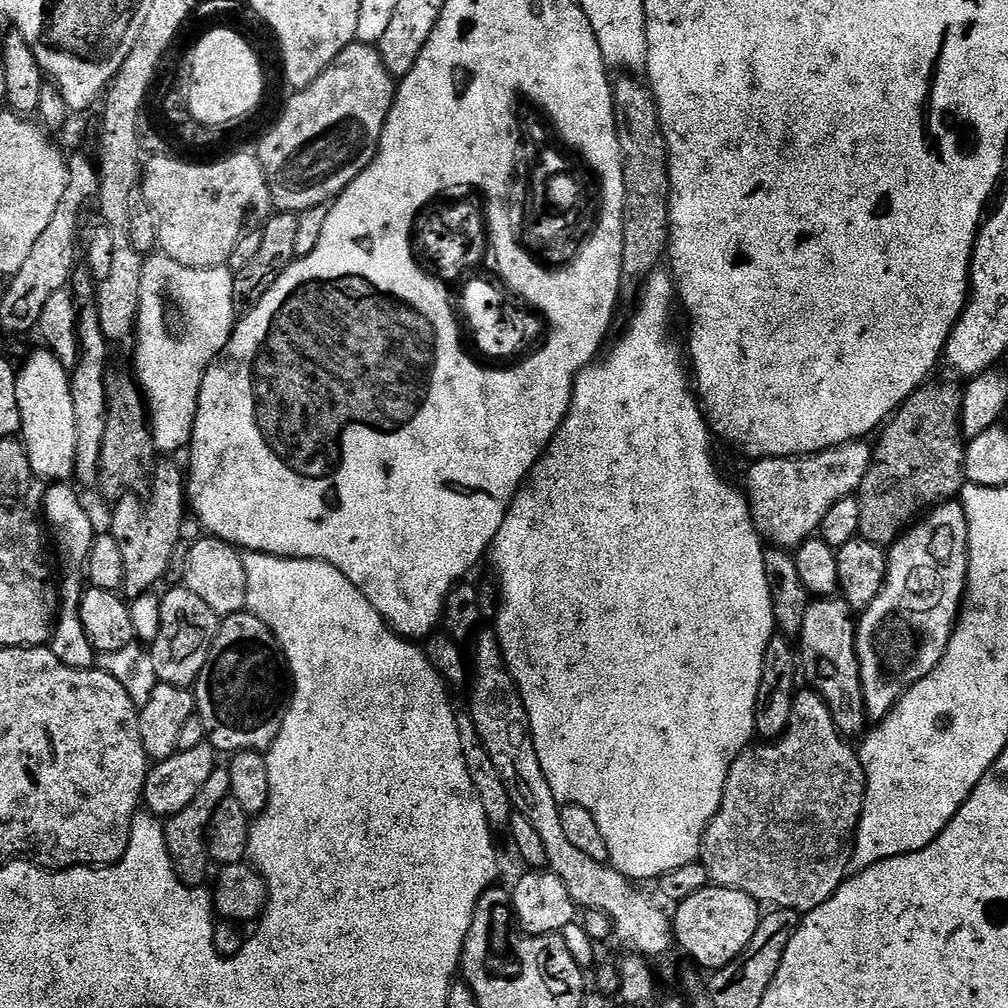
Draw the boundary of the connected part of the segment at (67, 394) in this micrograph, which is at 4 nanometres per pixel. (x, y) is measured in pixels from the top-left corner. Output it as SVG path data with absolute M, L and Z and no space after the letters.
M39 348L17 371L16 393L20 431L33 477L43 482L68 482L75 468L74 404L69 369L47 348Z

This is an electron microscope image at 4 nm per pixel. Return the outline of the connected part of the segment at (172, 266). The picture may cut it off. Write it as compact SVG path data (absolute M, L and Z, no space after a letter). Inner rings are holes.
M152 254L145 259L144 269L142 270L142 294L140 295L140 316L136 319L136 330L134 333L134 345L136 344L136 372L134 379L140 385L145 397L147 407L150 409L150 427L152 429L152 441L156 444L157 453L180 452L189 447L192 443L192 431L196 421L196 399L200 396L200 387L204 381L204 376L208 373L208 368L216 359L220 357L224 347L230 342L232 329L236 327L238 314L234 310L234 273L231 268L187 268L178 262L174 262L168 256L163 254ZM168 288L176 295L176 300L180 303L180 312L184 315L184 324L188 329L185 330L184 336L176 337L168 333L168 316L164 313L164 295L167 294Z

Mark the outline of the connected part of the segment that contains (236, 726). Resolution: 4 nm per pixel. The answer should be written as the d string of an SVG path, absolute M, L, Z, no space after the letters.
M243 610L223 617L214 646L194 685L195 715L205 728L207 743L217 753L267 753L282 730L290 703L288 660L268 629L253 612Z

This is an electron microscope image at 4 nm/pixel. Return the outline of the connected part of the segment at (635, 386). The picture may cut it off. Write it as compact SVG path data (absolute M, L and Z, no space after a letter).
M657 270L644 281L642 291L639 293L640 309L632 316L632 321L628 324L628 329L624 332L624 337L612 348L612 353L599 361L600 368L589 366L580 371L576 376L576 385L572 387L572 406L569 408L562 426L556 431L555 440L549 442L544 450L543 456L529 474L526 483L516 493L512 499L512 504L508 508L506 518L498 530L490 549L490 560L496 567L496 576L500 579L498 583L498 607L494 613L496 625L494 631L501 641L506 642L506 652L510 657L510 668L514 673L517 688L520 690L520 697L528 711L530 718L530 730L534 738L534 746L538 750L538 758L542 762L542 770L548 773L550 790L554 790L556 799L565 805L573 804L582 806L582 810L590 810L594 814L594 822L598 822L598 830L602 830L602 838L606 838L608 847L608 860L611 867L618 869L623 876L628 877L633 882L640 880L655 881L661 876L665 876L670 870L678 870L678 866L695 864L701 859L704 846L704 835L718 810L722 806L722 794L726 790L726 778L730 766L744 752L744 749L753 743L756 736L756 703L758 702L758 682L762 682L762 662L768 649L768 643L772 637L777 635L778 629L774 618L774 606L772 605L772 584L766 578L766 566L764 565L765 541L757 532L748 497L743 491L740 492L731 484L724 480L720 473L720 468L716 465L716 460L712 457L713 437L710 435L707 419L690 387L690 372L686 367L686 360L680 357L680 348L672 341L672 303L675 305L678 300L676 285L669 273L664 270Z

